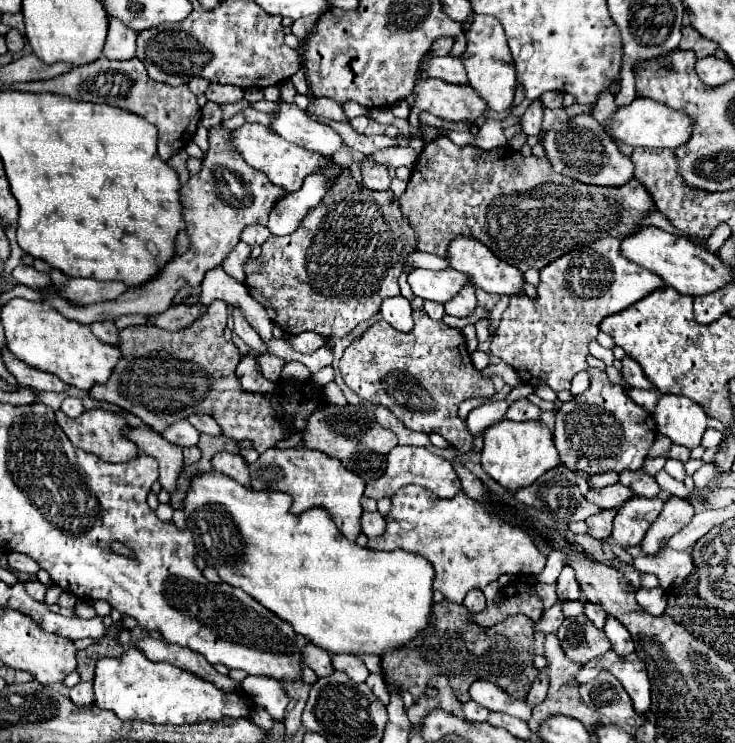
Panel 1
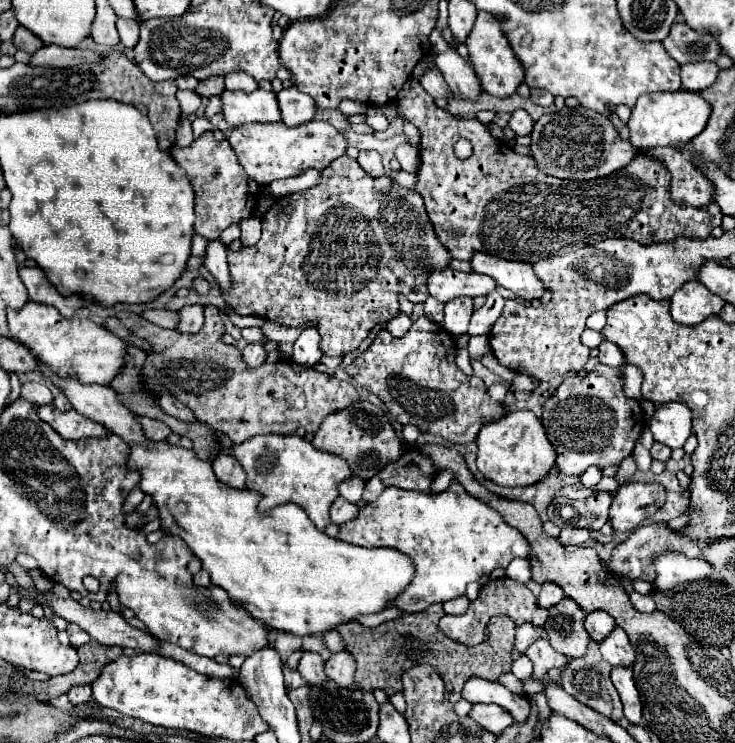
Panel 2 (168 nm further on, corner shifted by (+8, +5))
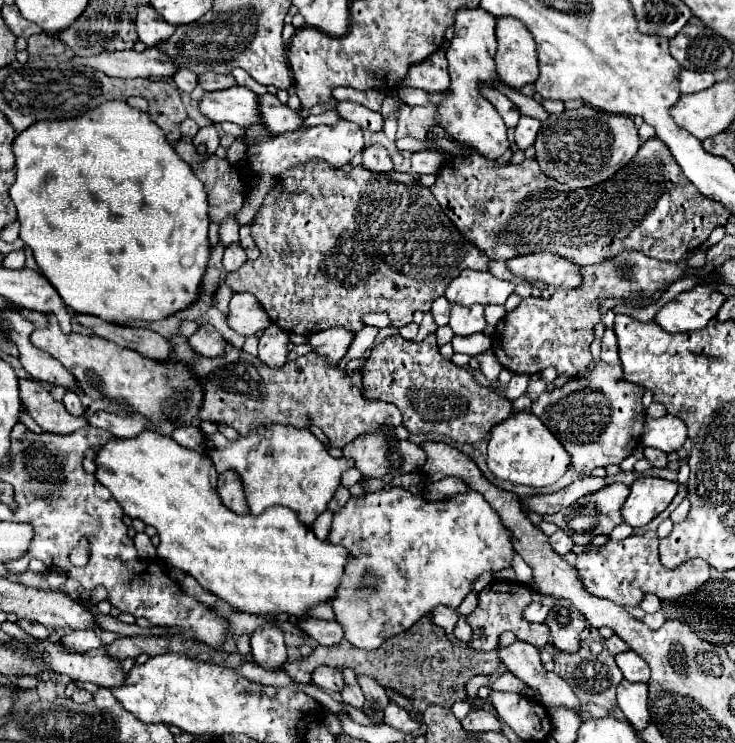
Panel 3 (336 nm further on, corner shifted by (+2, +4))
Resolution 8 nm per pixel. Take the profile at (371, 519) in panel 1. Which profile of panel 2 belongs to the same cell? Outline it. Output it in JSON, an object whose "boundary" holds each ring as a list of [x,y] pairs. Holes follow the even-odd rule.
{"boundary":[[[337,497],[335,503],[331,505],[331,521],[337,523],[337,525],[353,521],[357,515],[359,515],[359,507],[349,503],[349,501],[345,501],[343,497]]]}

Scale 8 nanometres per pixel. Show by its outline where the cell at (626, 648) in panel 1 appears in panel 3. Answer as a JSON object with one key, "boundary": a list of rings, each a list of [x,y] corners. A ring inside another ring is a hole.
{"boundary":[[[633,650],[623,652],[623,654],[617,654],[615,656],[615,662],[621,668],[625,680],[629,680],[629,682],[649,682],[649,666]]]}

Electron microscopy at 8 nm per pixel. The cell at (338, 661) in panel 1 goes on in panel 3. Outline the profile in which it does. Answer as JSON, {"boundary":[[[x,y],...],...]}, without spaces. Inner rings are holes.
{"boundary":[[[345,668],[343,674],[345,674],[345,688],[343,688],[343,692],[341,692],[343,702],[349,704],[349,706],[353,706],[353,708],[357,708],[357,710],[363,710],[365,698],[363,698],[361,686],[357,684],[357,676],[355,676],[353,670],[349,670],[349,668]]]}

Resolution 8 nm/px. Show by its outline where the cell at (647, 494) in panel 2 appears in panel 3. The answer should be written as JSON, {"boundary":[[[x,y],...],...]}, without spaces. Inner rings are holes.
{"boundary":[[[643,476],[631,486],[631,494],[623,506],[623,520],[633,528],[649,524],[657,514],[661,514],[677,494],[677,482],[663,478]]]}

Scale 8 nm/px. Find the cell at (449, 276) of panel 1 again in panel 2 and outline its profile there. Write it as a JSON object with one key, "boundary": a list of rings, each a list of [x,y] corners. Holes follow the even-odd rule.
{"boundary":[[[441,269],[441,271],[431,271],[427,279],[429,295],[435,297],[441,303],[447,303],[455,297],[467,295],[467,297],[477,297],[477,295],[489,295],[497,283],[491,281],[491,277],[475,273],[475,271],[453,271],[453,269]]]}

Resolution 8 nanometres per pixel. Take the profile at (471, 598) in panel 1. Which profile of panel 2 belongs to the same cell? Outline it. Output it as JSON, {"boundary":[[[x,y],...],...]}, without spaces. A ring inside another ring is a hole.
{"boundary":[[[463,595],[463,597],[457,597],[457,599],[451,599],[451,601],[447,601],[447,603],[443,603],[443,609],[445,609],[445,613],[449,613],[449,615],[461,615],[461,613],[465,613],[467,609],[469,609],[469,599]]]}

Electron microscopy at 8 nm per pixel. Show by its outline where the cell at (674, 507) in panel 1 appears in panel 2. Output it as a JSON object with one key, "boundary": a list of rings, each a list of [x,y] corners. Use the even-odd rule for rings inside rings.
{"boundary":[[[661,521],[661,523],[649,523],[645,527],[635,529],[623,543],[619,543],[613,549],[613,555],[611,555],[611,561],[607,563],[607,569],[611,573],[615,573],[617,577],[653,581],[655,579],[655,569],[653,569],[651,557],[653,557],[653,553],[663,553],[663,551],[679,551],[687,557],[699,557],[701,555],[699,541],[691,541],[691,537],[683,537],[683,533],[673,531],[665,521]]]}

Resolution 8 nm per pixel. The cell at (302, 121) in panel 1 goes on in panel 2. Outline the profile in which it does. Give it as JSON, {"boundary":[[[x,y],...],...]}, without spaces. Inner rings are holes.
{"boundary":[[[257,89],[253,93],[243,91],[223,91],[223,115],[225,119],[237,127],[245,123],[283,123],[281,109],[275,101],[275,91]]]}

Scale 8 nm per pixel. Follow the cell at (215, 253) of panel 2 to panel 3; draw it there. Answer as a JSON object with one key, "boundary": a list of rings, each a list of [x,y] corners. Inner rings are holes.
{"boundary":[[[235,216],[225,218],[225,222],[221,222],[221,242],[225,246],[229,246],[233,242],[239,242],[239,226],[237,226]]]}

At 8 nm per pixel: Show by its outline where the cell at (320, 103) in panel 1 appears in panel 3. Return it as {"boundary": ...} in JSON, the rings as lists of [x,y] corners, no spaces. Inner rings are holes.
{"boundary":[[[263,94],[259,96],[261,102],[261,124],[269,134],[285,134],[291,130],[297,130],[301,126],[301,118],[297,112],[287,108],[277,100],[273,94]]]}

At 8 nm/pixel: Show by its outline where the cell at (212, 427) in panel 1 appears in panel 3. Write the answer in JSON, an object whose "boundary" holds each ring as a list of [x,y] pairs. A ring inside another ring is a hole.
{"boundary":[[[77,314],[77,322],[91,328],[95,336],[115,342],[123,348],[137,350],[139,354],[143,354],[147,358],[157,358],[157,360],[169,358],[169,342],[153,330],[109,324],[97,316],[85,316],[85,314]]]}

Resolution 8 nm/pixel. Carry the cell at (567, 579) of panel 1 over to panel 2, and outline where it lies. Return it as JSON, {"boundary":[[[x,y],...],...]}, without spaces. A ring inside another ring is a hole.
{"boundary":[[[543,583],[541,593],[539,593],[539,605],[543,607],[551,607],[555,603],[559,603],[565,597],[563,589],[559,589],[559,585],[555,583]]]}

